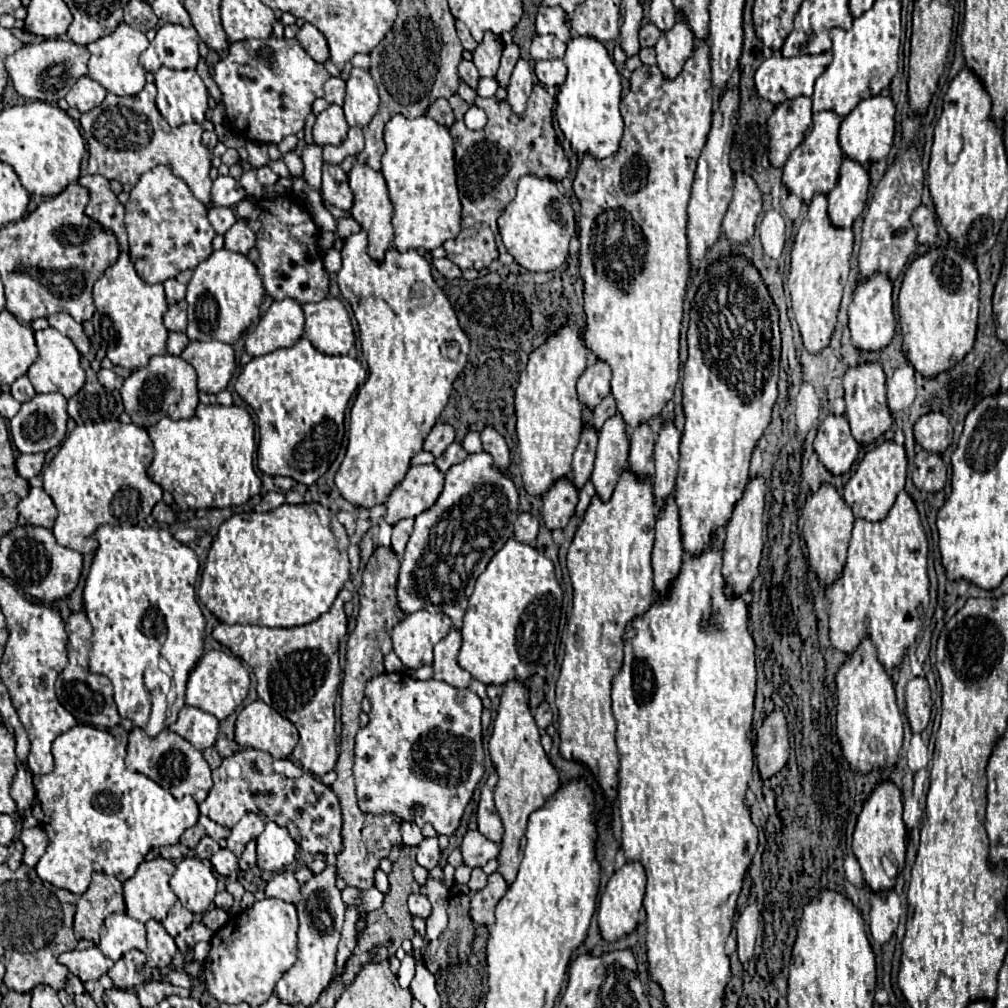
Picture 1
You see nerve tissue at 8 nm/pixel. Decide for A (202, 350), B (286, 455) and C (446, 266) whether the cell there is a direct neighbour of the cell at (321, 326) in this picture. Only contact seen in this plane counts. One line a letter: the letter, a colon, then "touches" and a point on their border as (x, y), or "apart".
A: apart
B: touches (321, 351)
C: apart

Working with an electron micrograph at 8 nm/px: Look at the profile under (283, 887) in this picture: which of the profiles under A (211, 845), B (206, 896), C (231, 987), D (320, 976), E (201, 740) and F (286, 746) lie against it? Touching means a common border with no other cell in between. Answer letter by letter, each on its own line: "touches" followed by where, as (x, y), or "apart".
A: apart
B: apart
C: touches (281, 899)
D: touches (299, 893)
E: apart
F: apart

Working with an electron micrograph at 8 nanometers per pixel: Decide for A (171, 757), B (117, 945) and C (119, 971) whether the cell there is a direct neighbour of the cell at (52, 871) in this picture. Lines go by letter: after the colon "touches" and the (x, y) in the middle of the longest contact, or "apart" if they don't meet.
A: touches (153, 779)
B: apart
C: apart

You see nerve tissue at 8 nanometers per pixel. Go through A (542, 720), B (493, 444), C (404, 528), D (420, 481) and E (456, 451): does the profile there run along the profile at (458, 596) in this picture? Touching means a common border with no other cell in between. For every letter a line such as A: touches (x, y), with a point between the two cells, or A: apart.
A: apart
B: touches (493, 463)
C: touches (408, 539)
D: touches (436, 499)
E: touches (457, 464)

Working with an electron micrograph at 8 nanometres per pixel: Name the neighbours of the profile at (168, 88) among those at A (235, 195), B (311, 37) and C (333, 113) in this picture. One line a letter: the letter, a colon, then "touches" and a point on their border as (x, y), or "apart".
A: apart
B: apart
C: apart

